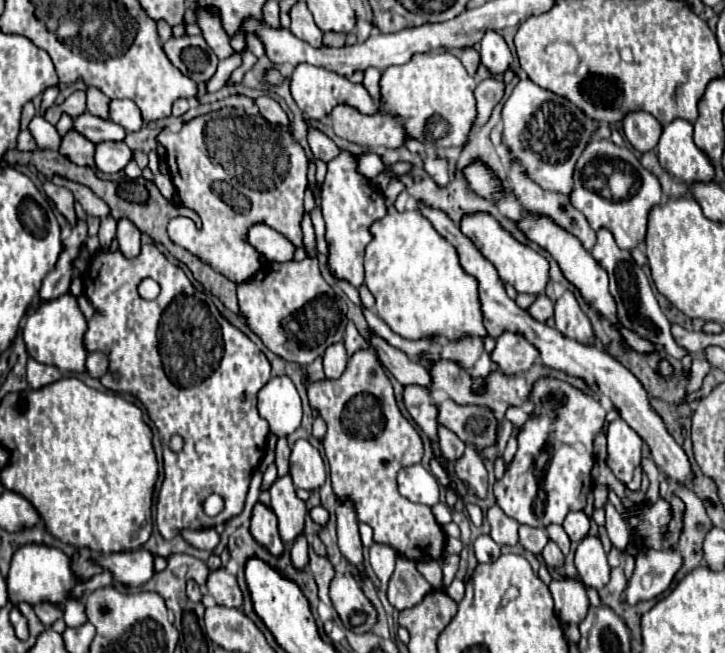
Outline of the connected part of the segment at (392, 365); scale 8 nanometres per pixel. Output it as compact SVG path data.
M370 332L370 344L376 348L378 360L392 372L392 376L400 384L404 384L404 386L408 386L408 384L430 386L430 374L428 374L426 366L422 366L420 362L412 362L402 350L390 346L384 338L380 338L374 332Z

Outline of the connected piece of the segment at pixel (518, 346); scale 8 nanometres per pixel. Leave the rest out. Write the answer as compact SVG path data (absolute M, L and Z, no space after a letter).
M504 332L494 342L496 346L490 352L490 360L498 364L498 368L504 374L516 374L528 370L538 358L538 350L520 334Z

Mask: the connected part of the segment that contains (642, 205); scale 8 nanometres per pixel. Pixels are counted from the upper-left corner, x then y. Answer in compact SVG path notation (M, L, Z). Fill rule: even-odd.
M592 138L590 146L582 150L574 168L574 190L570 192L570 204L586 216L594 232L598 232L600 228L608 228L614 234L614 240L620 248L632 250L640 240L644 240L648 212L654 204L660 202L660 198L662 190L658 178L652 172L648 172L626 146L616 146L610 140ZM612 172L622 172L628 180L628 192L620 200L614 200L612 194L608 194L608 176Z

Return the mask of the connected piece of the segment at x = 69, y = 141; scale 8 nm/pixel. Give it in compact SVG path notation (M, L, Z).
M70 130L60 144L60 154L64 154L76 166L90 166L94 170L94 142L86 136L78 134L78 130Z

